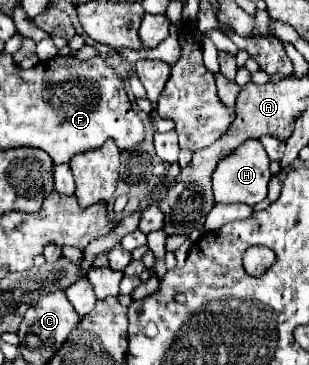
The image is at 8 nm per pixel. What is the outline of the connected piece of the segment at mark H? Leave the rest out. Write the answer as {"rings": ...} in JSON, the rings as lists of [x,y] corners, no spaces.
{"rings":[[[245,141],[235,149],[235,153],[229,153],[219,161],[219,165],[213,171],[211,177],[211,189],[215,203],[245,203],[255,205],[267,197],[267,183],[271,179],[269,173],[269,157],[261,145],[261,141]]]}

